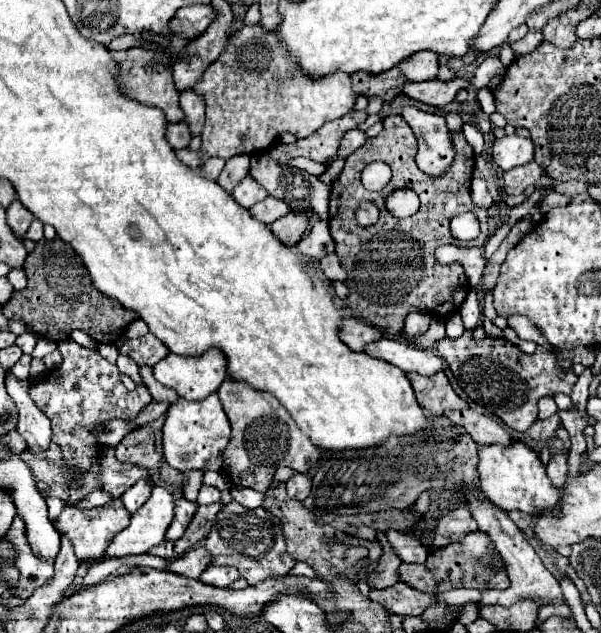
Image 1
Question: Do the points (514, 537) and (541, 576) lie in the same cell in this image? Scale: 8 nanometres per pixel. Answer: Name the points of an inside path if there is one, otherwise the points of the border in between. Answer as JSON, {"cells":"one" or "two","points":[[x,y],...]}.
{"cells":"one","points":[[526,561]]}

